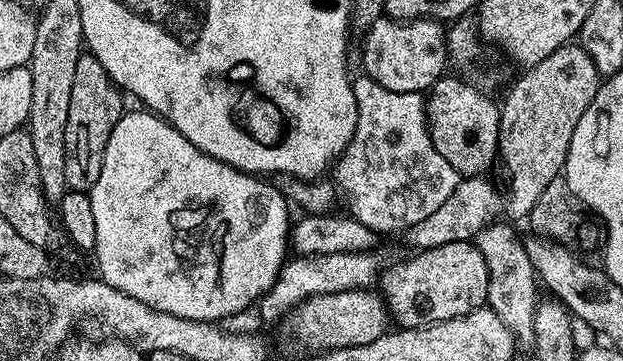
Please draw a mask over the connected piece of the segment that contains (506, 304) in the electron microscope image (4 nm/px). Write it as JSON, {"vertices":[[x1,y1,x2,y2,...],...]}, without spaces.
{"vertices":[[492,222,479,231,477,247,481,250,481,258,485,258,485,266,489,270,489,286,487,287,486,307,491,308,505,322,505,326,515,335,516,341,532,339,533,318,535,317,535,284,537,277,533,262,529,262,524,241,507,224]]}

